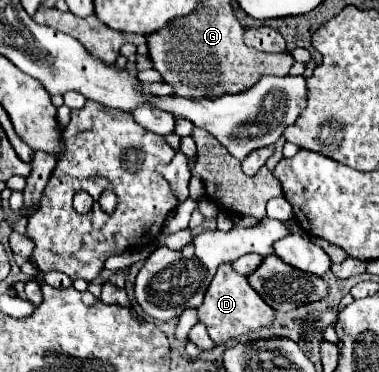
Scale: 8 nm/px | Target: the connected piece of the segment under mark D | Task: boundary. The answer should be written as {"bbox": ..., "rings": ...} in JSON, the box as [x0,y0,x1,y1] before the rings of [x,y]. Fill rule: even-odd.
{"bbox":[198,273,274,345],"rings":[[[216,273],[206,291],[204,303],[198,309],[198,321],[206,325],[208,335],[216,345],[226,345],[240,335],[270,327],[274,323],[274,309],[248,285],[246,277],[236,273]]]}

